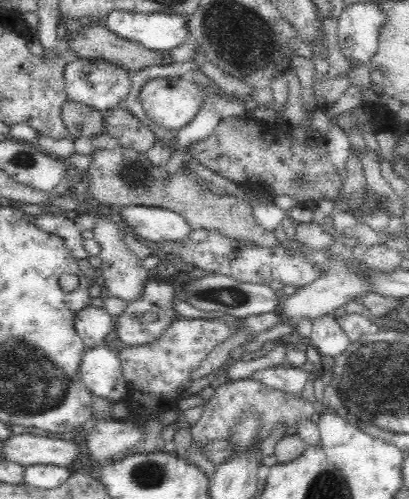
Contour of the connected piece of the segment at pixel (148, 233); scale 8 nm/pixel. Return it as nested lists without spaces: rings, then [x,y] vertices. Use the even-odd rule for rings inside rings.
[[[146,205],[126,206],[122,217],[136,237],[162,244],[166,241],[182,241],[184,237],[190,237],[193,231],[186,220],[170,209]]]

